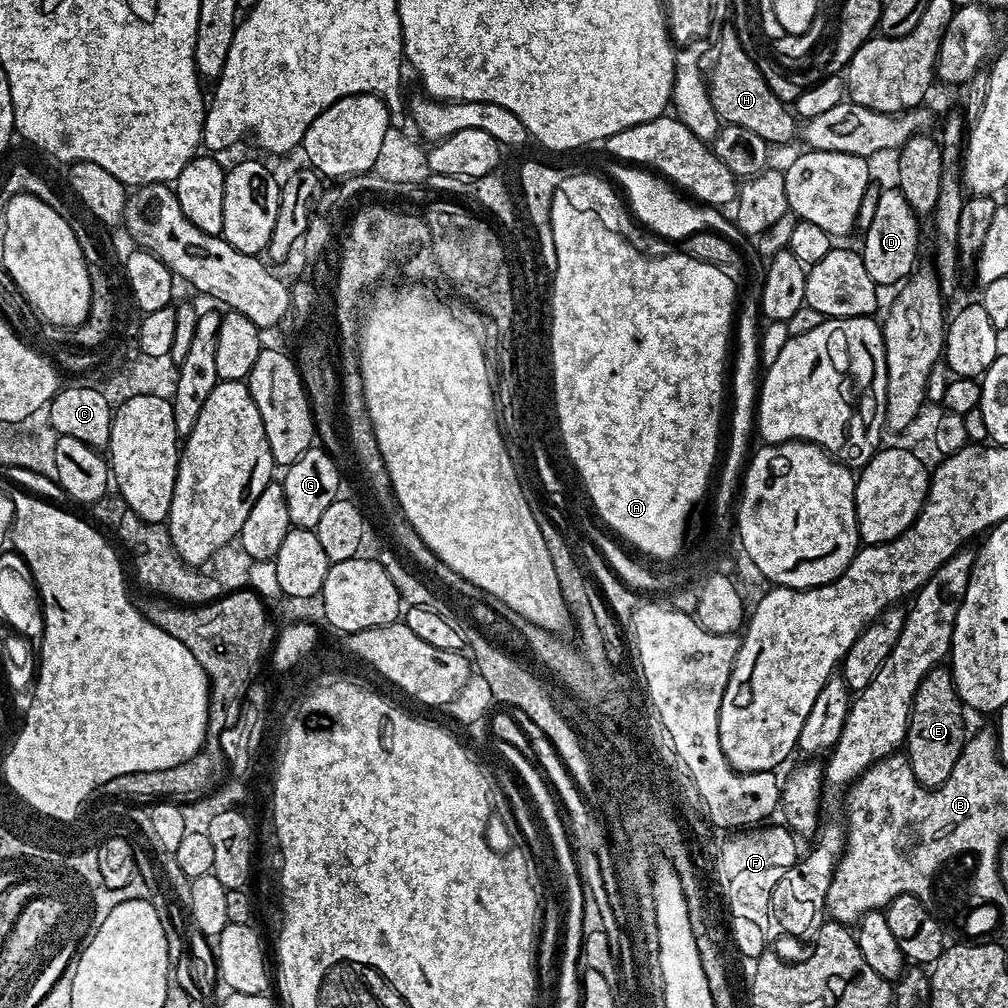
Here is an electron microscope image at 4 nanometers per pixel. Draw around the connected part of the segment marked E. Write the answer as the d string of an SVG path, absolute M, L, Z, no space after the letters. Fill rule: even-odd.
M944 666L930 669L912 699L906 739L910 770L914 770L914 778L918 778L924 788L937 788L950 778L950 770L954 770L954 762L958 762L960 751L964 749L964 715L966 709L956 693L951 671Z

